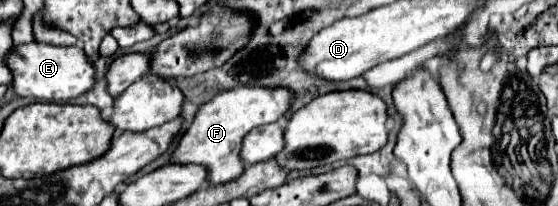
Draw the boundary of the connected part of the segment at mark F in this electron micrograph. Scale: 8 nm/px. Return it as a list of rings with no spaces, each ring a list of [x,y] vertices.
[[[239,86],[217,94],[213,100],[203,104],[191,124],[191,128],[179,140],[171,162],[179,164],[203,164],[209,170],[209,180],[215,184],[239,178],[247,164],[239,156],[241,142],[245,134],[253,128],[271,124],[289,110],[293,102],[293,92],[289,88],[263,88],[263,86]]]

